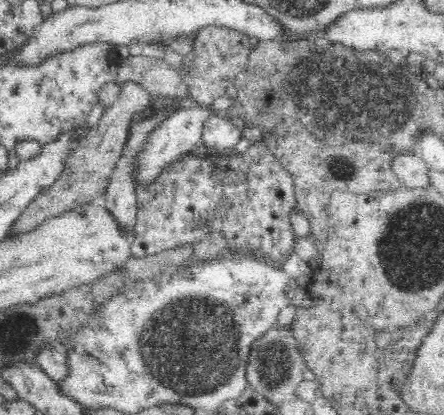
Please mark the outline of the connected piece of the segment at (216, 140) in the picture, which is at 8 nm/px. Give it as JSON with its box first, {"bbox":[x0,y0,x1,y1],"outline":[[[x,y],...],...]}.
{"bbox":[204,113,243,152],"outline":[[[218,113],[208,119],[204,133],[205,142],[208,142],[209,147],[225,148],[228,152],[243,136],[241,128],[238,128],[227,115]]]}

